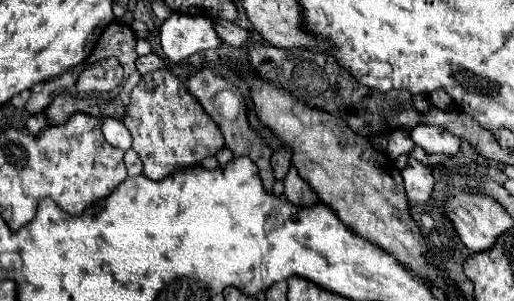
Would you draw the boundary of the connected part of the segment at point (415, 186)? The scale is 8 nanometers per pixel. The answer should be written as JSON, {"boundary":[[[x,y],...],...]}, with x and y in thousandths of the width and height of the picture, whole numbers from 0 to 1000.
{"boundary":[[[800,518],[792,551],[780,565],[780,585],[788,605],[792,671],[804,684],[827,678],[842,638],[842,618],[846,618],[846,585],[842,585],[839,558]]]}

